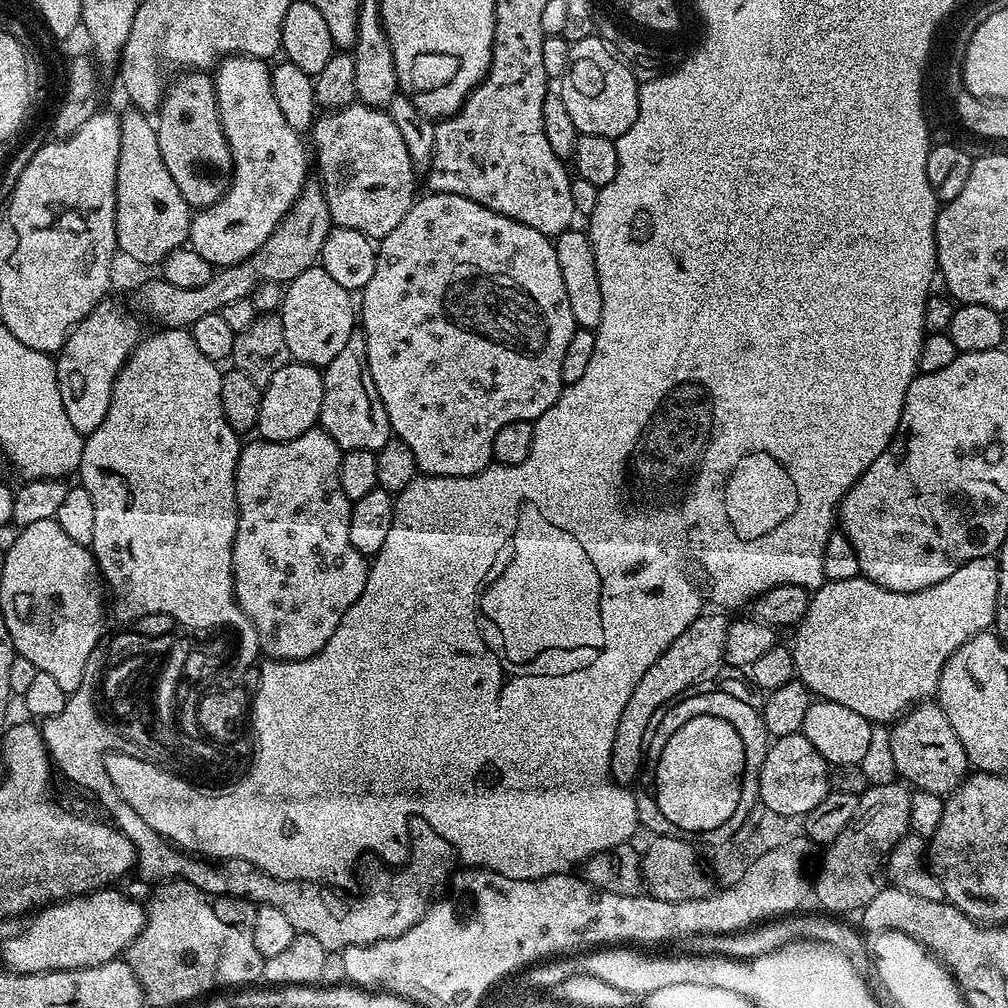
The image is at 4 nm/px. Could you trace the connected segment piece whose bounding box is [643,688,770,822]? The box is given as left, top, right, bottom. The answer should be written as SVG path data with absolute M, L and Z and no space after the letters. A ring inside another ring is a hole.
M710 688L705 690L702 698L694 698L688 700L676 708L672 708L664 720L659 724L652 726L651 732L647 736L645 743L645 756L643 763L648 766L655 765L656 757L660 755L660 751L666 746L666 742L670 740L670 735L674 734L679 727L684 726L686 722L692 721L696 717L708 715L710 717L722 718L723 721L730 722L730 726L734 727L738 736L742 740L744 748L745 769L744 777L740 781L739 802L734 814L732 815L733 821L744 822L748 818L748 814L757 806L760 797L760 770L762 762L765 761L765 756L768 753L768 745L770 737L765 728L763 715L746 702L739 701L738 698L731 697L730 694L725 694L720 689Z

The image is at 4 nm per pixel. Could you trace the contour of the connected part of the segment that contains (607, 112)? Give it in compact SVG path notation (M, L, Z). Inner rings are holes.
M599 35L572 44L570 62L558 81L558 93L581 136L605 136L607 140L626 134L638 118L640 84L636 75Z

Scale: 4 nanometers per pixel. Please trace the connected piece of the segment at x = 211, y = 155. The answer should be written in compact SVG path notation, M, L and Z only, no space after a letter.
M188 70L177 75L164 89L164 98L160 102L154 123L158 150L162 150L162 162L166 162L170 178L174 178L174 183L178 185L178 190L182 190L182 198L186 198L188 205L199 210L209 208L214 202L221 200L232 183L232 155L218 114L213 77L200 70Z

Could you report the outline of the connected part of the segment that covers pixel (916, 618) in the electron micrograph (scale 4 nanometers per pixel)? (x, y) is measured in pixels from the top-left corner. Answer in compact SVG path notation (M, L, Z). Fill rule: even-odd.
M995 555L967 560L958 570L954 570L954 574L950 574L950 578L946 578L926 590L918 590L917 592L886 590L874 582L865 580L861 575L849 580L829 580L811 593L806 614L801 618L800 623L795 625L796 644L791 645L791 650L796 667L796 676L804 683L813 697L838 702L838 706L850 706L850 710L862 714L862 718L871 720L873 725L891 725L899 720L909 708L935 697L940 686L940 675L950 657L970 638L974 638L979 632L989 631L995 625L999 582L1000 561Z

